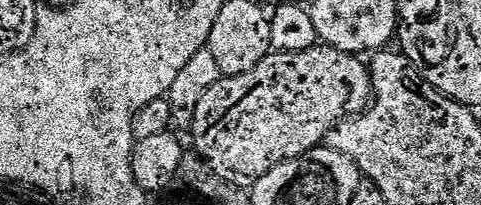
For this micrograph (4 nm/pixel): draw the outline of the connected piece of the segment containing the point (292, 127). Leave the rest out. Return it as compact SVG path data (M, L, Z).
M319 45L303 51L274 51L266 55L256 69L248 73L227 75L196 105L194 114L193 150L216 173L232 185L253 188L264 173L289 159L299 159L315 147L325 144L326 134L333 131L343 119L361 115L372 102L374 86L370 83L370 69L359 56L349 55L335 47Z

